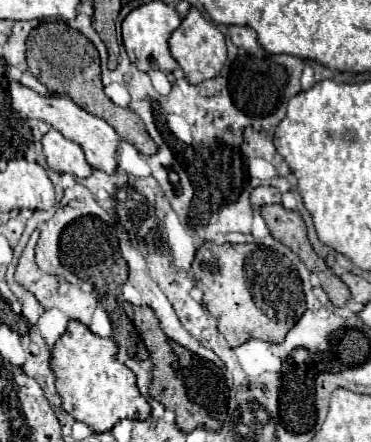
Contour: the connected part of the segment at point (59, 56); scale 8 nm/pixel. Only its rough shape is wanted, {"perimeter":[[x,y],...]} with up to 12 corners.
{"perimeter":[[65,22],[27,38],[31,74],[103,116],[141,154],[157,154],[143,120],[115,106],[97,48]]}

